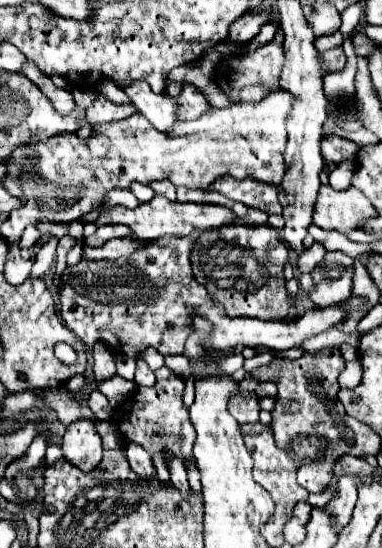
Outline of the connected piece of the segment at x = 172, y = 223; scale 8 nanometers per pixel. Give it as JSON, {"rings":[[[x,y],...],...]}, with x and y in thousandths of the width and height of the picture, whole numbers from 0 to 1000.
{"rings":[[[406,358],[385,372],[364,372],[353,381],[325,376],[298,376],[283,385],[291,407],[338,412],[364,434],[374,438],[406,438],[421,431],[495,431],[510,416],[579,416],[605,405],[615,405],[615,387],[594,376],[573,372],[474,372],[448,369],[432,358]]]}

